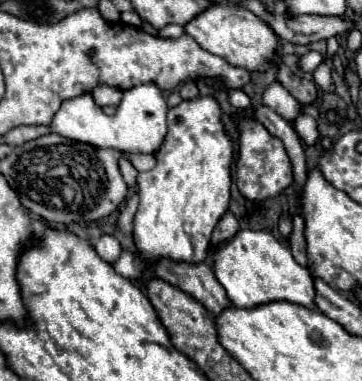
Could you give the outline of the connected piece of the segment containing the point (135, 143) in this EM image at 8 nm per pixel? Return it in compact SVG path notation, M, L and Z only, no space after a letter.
M153 83L123 91L123 99L113 115L105 115L89 93L73 97L61 105L51 121L51 129L67 139L89 143L99 149L117 149L121 153L157 153L167 135L167 103Z

